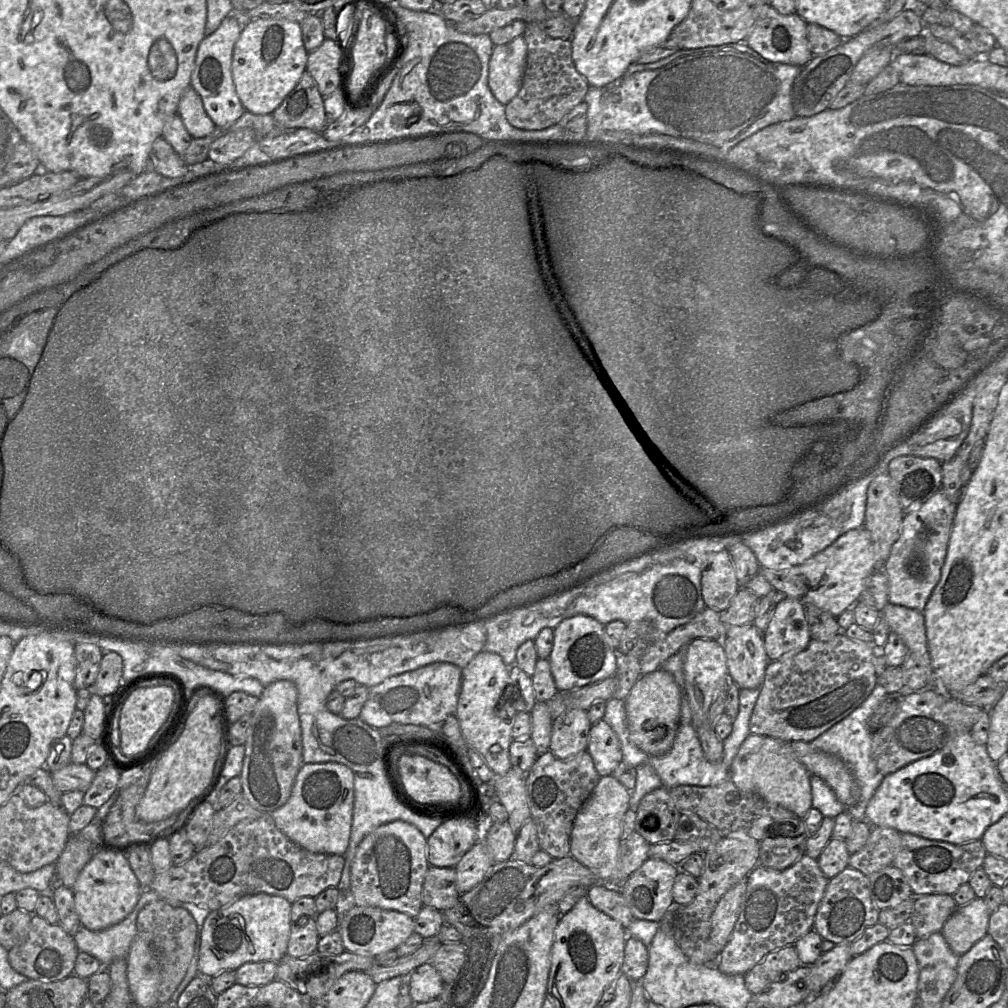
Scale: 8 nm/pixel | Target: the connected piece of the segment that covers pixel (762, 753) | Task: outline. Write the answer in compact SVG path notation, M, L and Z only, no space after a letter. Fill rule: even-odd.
M750 733L740 746L740 749L731 764L729 778L738 789L757 794L768 802L792 811L801 819L804 819L810 808L812 808L811 774L796 757L789 742L781 741L769 736Z

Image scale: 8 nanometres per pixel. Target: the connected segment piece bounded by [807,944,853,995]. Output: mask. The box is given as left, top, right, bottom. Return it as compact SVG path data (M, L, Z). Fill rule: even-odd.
M839 944L828 952L824 952L820 957L810 965L809 975L807 977L807 986L812 995L817 995L822 988L840 976L846 968L848 962L853 958L850 951L851 944Z

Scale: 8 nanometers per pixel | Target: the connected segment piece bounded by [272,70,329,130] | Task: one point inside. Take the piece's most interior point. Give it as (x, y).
(304, 107)

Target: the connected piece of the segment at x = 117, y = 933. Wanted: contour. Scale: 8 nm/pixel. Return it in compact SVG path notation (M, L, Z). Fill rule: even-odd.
M143 890L133 911L120 923L101 931L80 927L73 938L78 952L85 952L98 959L103 968L114 960L127 961L131 944L138 935L136 922L139 912L147 904L162 899L151 890Z

